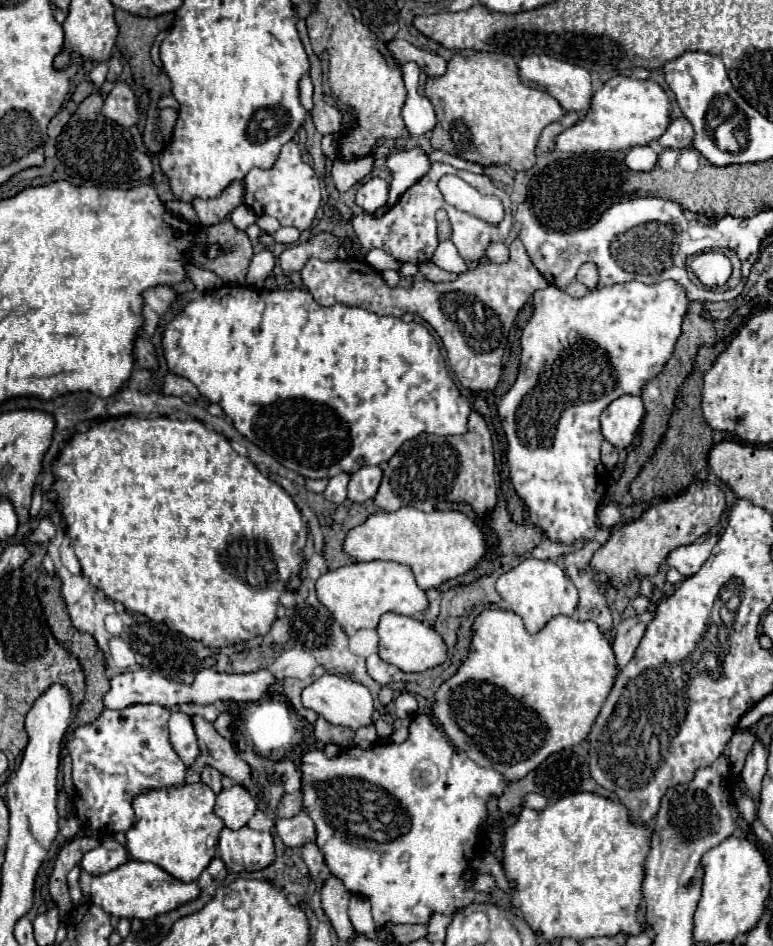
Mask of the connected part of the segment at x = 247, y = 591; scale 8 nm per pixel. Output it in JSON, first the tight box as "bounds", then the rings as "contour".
{"bounds":[53,416,309,648],"contour":[[[157,416],[145,420],[123,418],[115,422],[99,422],[85,434],[75,434],[61,450],[61,460],[57,462],[57,482],[53,488],[61,504],[61,514],[67,524],[71,546],[75,548],[75,554],[81,562],[83,576],[95,588],[103,590],[107,598],[111,598],[113,602],[121,602],[129,612],[145,614],[149,620],[161,622],[173,632],[183,632],[187,638],[197,640],[207,648],[245,644],[257,636],[265,636],[271,630],[271,624],[277,620],[279,596],[285,592],[291,576],[299,576],[305,562],[301,550],[307,544],[309,532],[293,498],[279,484],[263,476],[247,456],[239,456],[225,440],[225,436],[207,430],[205,424],[195,418],[171,420],[165,416]]]}

